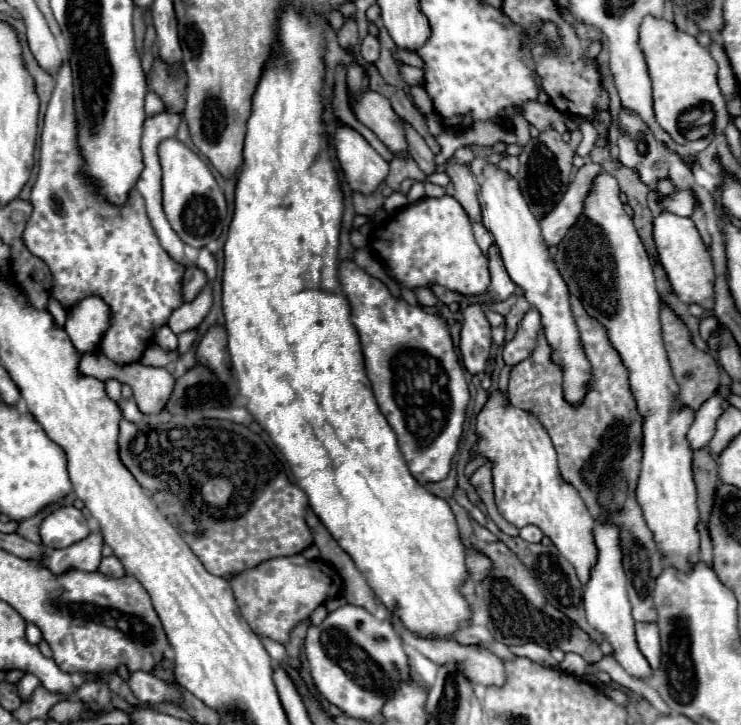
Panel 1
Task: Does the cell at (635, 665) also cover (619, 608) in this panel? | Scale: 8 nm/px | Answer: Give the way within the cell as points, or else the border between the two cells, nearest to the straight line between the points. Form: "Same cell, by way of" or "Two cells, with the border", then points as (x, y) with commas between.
Same cell, by way of (625, 637)

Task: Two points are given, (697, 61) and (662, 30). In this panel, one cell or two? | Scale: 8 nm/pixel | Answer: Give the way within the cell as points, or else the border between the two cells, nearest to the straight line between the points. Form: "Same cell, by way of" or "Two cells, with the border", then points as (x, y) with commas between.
Same cell, by way of (684, 61)

